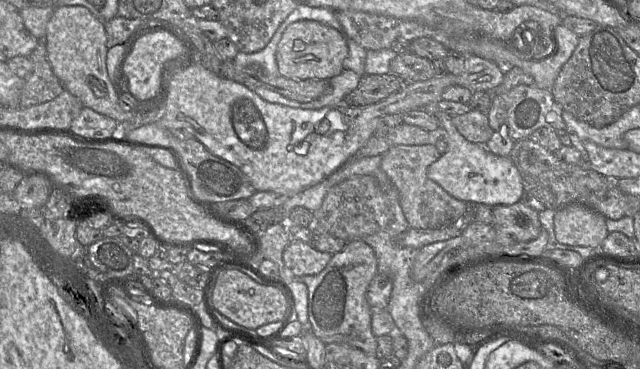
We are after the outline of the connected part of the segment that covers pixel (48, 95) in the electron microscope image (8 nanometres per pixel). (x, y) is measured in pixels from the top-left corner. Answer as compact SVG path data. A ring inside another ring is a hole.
M45 37L38 39L37 46L29 58L33 62L33 71L29 77L22 78L24 87L19 98L19 107L51 101L65 90L47 59Z

